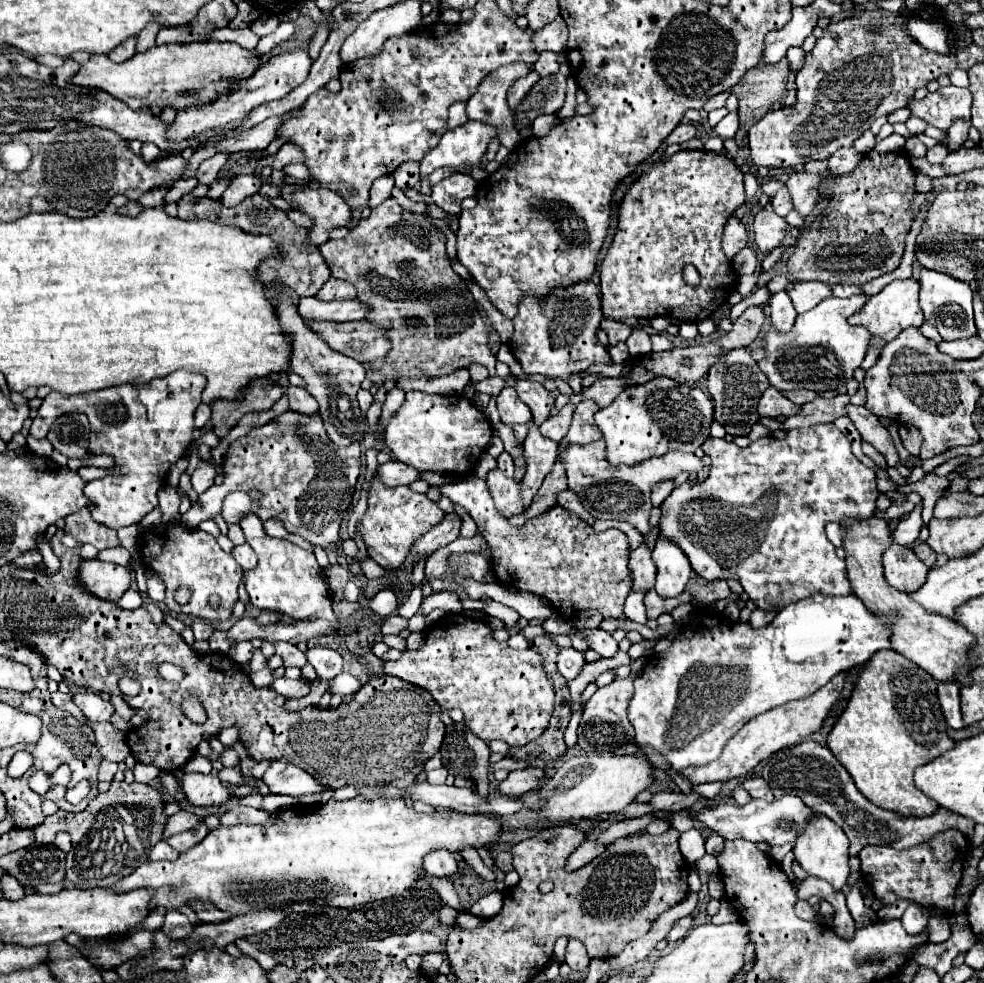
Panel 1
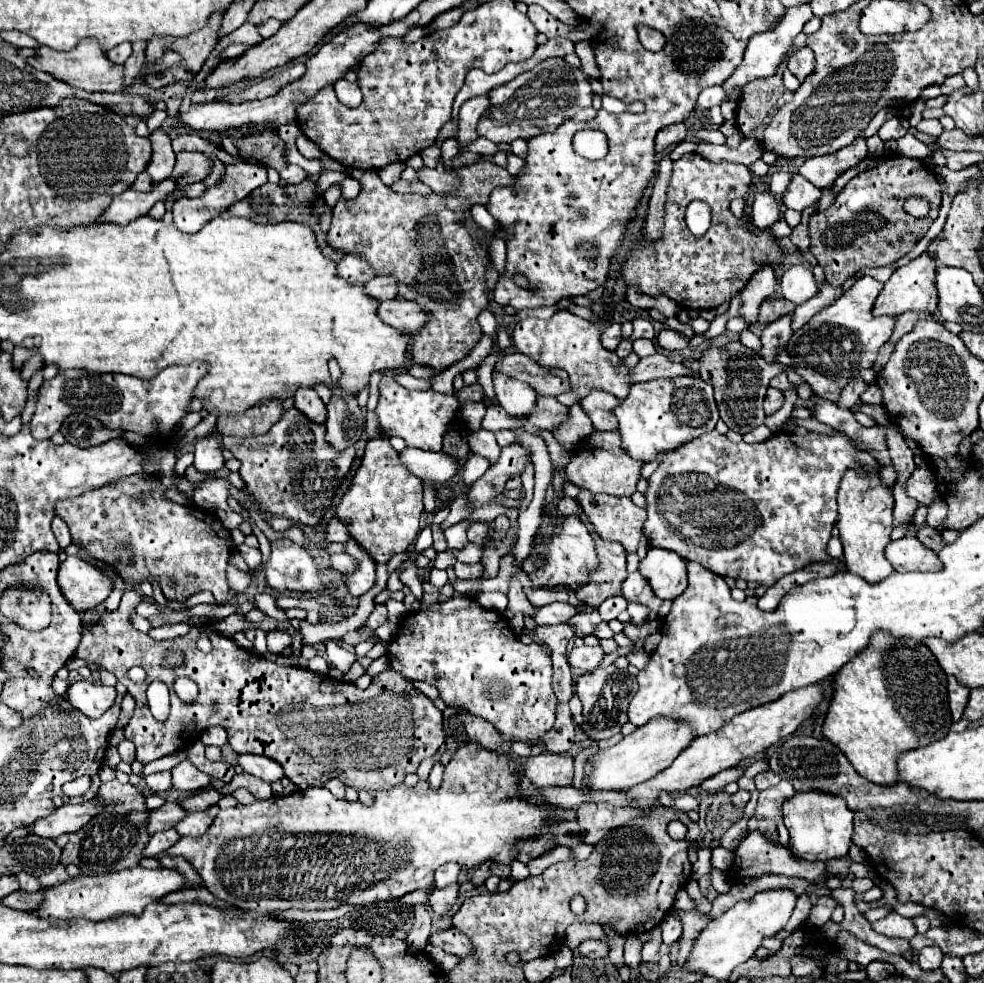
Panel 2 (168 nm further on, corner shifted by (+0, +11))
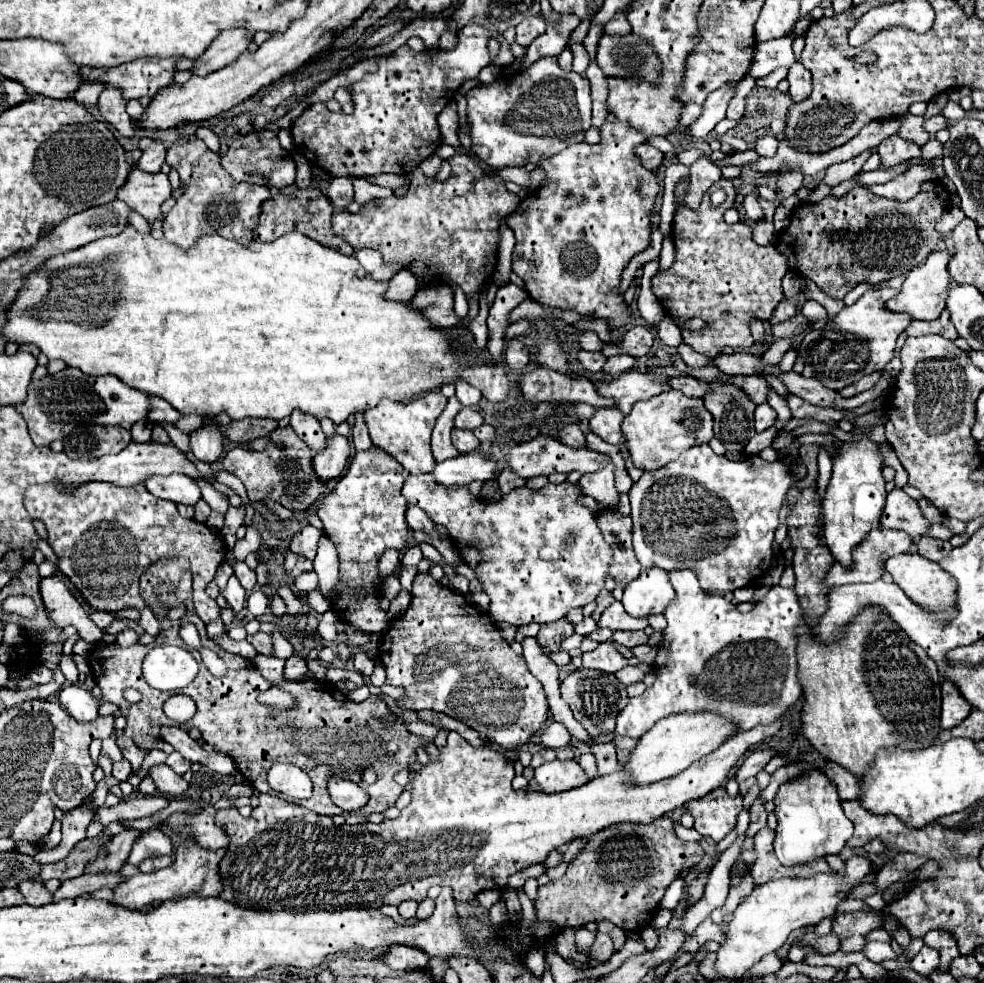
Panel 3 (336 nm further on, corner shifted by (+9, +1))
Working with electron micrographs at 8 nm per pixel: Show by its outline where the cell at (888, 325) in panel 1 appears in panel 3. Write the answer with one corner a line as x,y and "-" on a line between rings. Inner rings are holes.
946,249
930,253
922,265
914,267
908,273
900,293
886,301
886,309
892,313
908,313
912,319
922,319
922,321
936,319
946,305
946,287
950,285
950,275
946,269
948,261
950,261
950,253

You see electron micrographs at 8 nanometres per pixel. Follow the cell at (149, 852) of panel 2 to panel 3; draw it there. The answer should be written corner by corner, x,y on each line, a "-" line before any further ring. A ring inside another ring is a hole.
150,829
150,831
142,833
138,843
134,843
128,863
140,865
146,859
162,857
162,855
172,855
172,843
170,843
170,839
160,829
158,831

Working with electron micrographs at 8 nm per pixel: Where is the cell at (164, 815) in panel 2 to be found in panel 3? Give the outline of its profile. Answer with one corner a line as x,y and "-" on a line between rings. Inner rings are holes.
124,829
122,833
114,835
110,839
110,847
106,847
106,855
102,859
96,859
86,867
86,873
98,873
98,871
120,871
120,867
128,861
128,855
132,851
132,845
142,835
138,829

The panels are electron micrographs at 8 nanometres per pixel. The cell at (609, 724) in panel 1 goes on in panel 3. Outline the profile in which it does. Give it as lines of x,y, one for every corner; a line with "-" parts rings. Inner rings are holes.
578,669
574,673
570,673
562,685
562,699
570,705
574,719
592,735
602,735
602,733
612,733
616,727
616,717
618,713
626,707
626,703
630,701
626,687
612,675
612,673
604,673
604,671
588,671
588,669

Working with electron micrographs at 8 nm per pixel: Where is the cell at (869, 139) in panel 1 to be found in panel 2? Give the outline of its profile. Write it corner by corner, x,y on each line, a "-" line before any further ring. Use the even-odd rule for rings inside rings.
857,139
855,143
851,143
849,147
839,149
837,153
805,159
803,165
799,167
799,173
807,181
811,181
815,187
823,189
823,187
831,185
841,173
845,173
847,169
851,169
859,161
863,161
867,155
869,155
869,151
867,151
865,141

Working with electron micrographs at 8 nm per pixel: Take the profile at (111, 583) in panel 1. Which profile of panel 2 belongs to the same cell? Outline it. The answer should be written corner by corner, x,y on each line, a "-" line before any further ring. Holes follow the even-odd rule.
75,555
67,557
59,565
57,581
61,593
67,597
67,603
71,603
71,607
75,607
79,613
103,603
113,589
111,579
103,571
91,567

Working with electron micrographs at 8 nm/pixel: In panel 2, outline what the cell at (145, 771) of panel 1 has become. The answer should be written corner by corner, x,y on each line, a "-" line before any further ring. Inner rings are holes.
183,749
183,753
171,753
171,757
159,757
151,763
147,763
147,767
143,769
143,775
151,775
157,771
169,771
181,759
187,759
187,749

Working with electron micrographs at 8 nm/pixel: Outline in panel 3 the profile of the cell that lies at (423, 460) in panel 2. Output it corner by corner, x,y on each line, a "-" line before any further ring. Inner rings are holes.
472,453
436,463
430,475
436,479
436,483
452,487
452,485
468,485
470,481
476,479
480,481
494,479
496,471
498,463
492,457
484,457
482,453

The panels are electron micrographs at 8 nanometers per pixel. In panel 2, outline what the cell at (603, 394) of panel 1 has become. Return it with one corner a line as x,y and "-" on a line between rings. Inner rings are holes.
663,353
643,357
637,363
637,367
631,369
633,381
651,381
659,377
679,377
679,375
695,375
695,371
691,367
685,367
683,363
669,361

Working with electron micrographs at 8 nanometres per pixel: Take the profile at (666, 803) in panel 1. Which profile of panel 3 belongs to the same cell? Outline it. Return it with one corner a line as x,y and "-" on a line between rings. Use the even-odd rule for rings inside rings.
756,749
756,751
750,753
750,755
744,759
744,763
736,769
734,779
736,779
738,783
742,783
744,779
754,777
756,773
760,773
760,771
764,769
764,765
766,765
774,755
776,755
776,751
772,751
772,749

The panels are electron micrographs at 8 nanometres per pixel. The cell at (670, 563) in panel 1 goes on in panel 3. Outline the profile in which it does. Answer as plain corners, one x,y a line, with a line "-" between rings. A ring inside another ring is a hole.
652,567
644,569
638,579
630,581
624,589
624,609
632,617
664,613
664,609
674,601
676,593
664,569

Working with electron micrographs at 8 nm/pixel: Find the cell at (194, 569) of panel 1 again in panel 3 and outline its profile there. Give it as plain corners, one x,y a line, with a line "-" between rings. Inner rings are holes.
86,483
86,487
78,487
78,491
70,491
70,493
54,489
54,485
34,485
24,495
24,507
32,515
32,519
38,519
46,525
48,543
58,555
58,571
62,571
66,577
72,579
76,589
86,597
86,601
94,609
116,613
126,607
138,607
142,613
140,625
144,627
144,631
150,635
158,635
162,629
160,619
142,599
138,581
152,563
158,563
162,559
172,559
172,557
186,557
192,567
192,589
196,615
204,623
220,617
220,607
216,605
214,599
206,595
206,585
214,579
218,565
224,561
226,547
224,547
222,535
218,531
212,531
204,523
180,517
174,503
154,497
144,485
114,487
108,483

